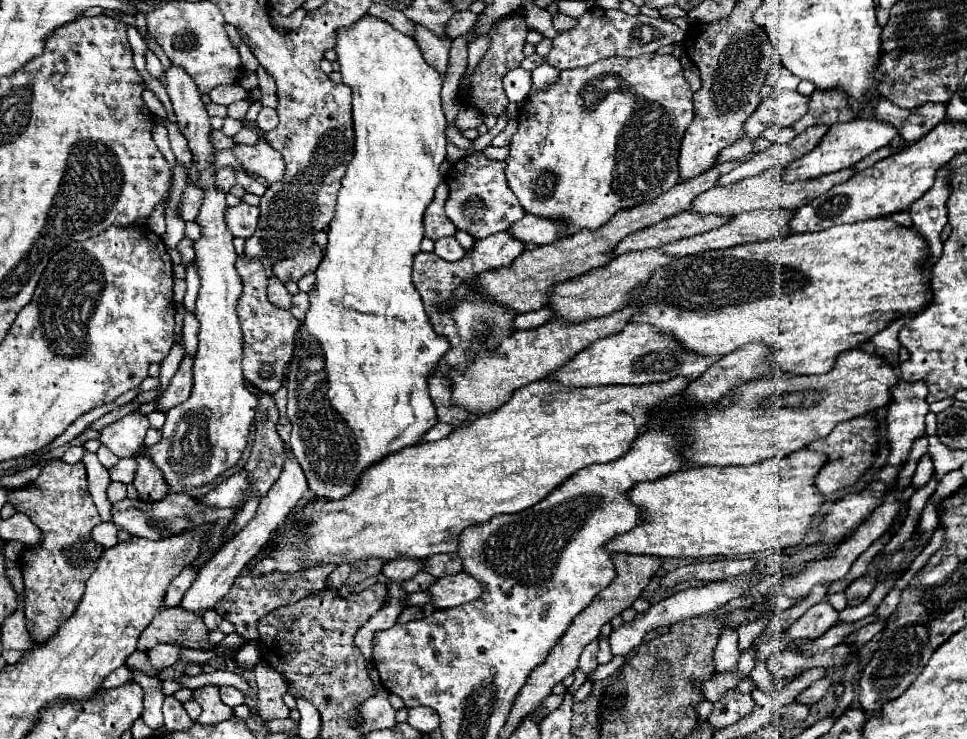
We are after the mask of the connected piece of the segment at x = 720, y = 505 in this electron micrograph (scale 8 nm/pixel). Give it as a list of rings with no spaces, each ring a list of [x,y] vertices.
[[[799,450],[785,458],[769,458],[751,466],[691,466],[655,482],[641,482],[631,492],[633,504],[645,512],[643,526],[613,538],[609,552],[649,554],[661,558],[707,558],[707,556],[745,556],[759,550],[785,550],[803,542],[813,516],[819,512],[825,496],[813,488],[813,476],[825,464],[825,454]]]

